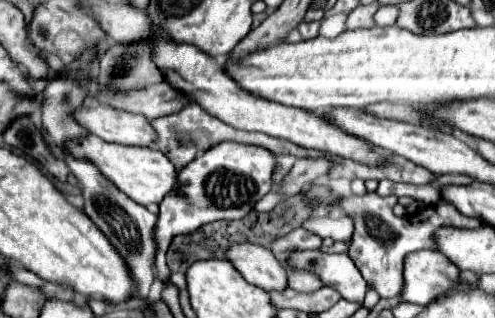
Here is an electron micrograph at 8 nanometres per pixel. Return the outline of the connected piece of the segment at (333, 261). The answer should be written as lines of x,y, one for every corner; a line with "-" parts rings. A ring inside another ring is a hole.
294,249
284,255
288,269
306,269
348,301
364,301
366,281
348,253
324,253
318,249

